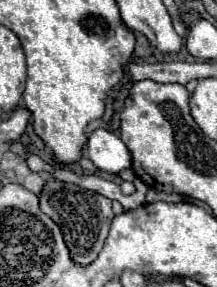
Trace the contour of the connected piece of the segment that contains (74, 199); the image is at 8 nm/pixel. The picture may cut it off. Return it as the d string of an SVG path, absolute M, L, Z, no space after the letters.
M48 180L44 190L40 192L40 210L60 226L74 262L86 266L86 264L96 260L96 256L102 250L104 240L108 236L110 222L114 218L112 202L106 196L100 196L92 190L84 190L76 184L66 184L60 180Z

